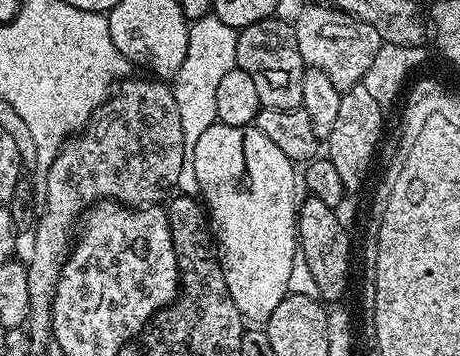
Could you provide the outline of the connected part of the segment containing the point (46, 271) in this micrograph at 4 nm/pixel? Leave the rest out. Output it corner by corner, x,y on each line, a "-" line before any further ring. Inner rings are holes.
126,78
109,98
102,102
101,107
95,109
84,129
66,142
55,161
44,172
45,208
37,219
33,252
30,253
29,259
27,258
27,293
31,296
27,332
29,331
33,339
50,338
53,330
53,298
59,273
69,258
69,252
75,242
75,228
83,212
98,201
123,201
124,206
134,209
160,204
161,194
168,187
175,186
181,170
184,167
186,170
187,152
184,149
179,107
173,96
174,88
165,81
133,78

